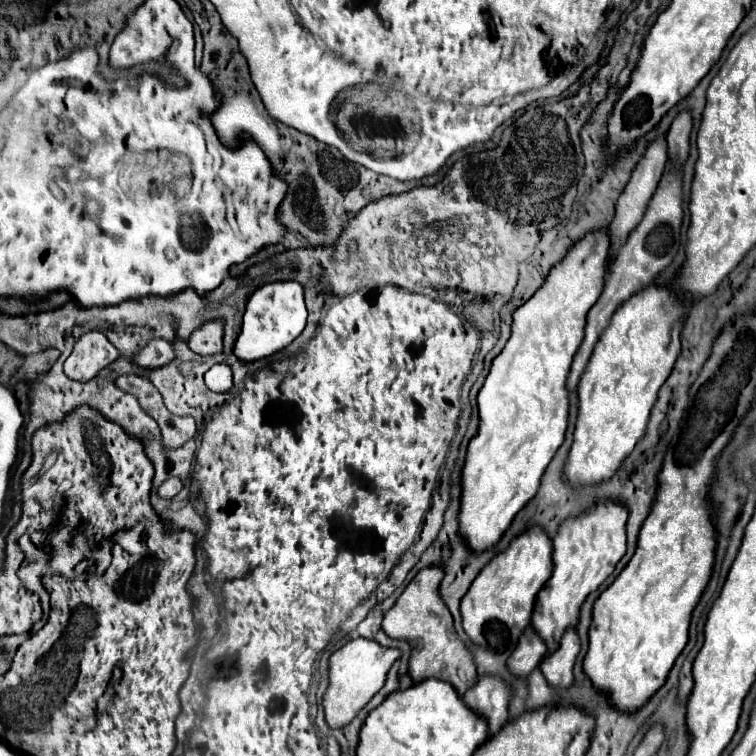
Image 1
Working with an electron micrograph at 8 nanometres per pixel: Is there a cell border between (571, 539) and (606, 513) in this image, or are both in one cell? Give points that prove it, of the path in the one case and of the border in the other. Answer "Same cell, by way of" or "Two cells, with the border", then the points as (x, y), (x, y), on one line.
Same cell, by way of (587, 525)

